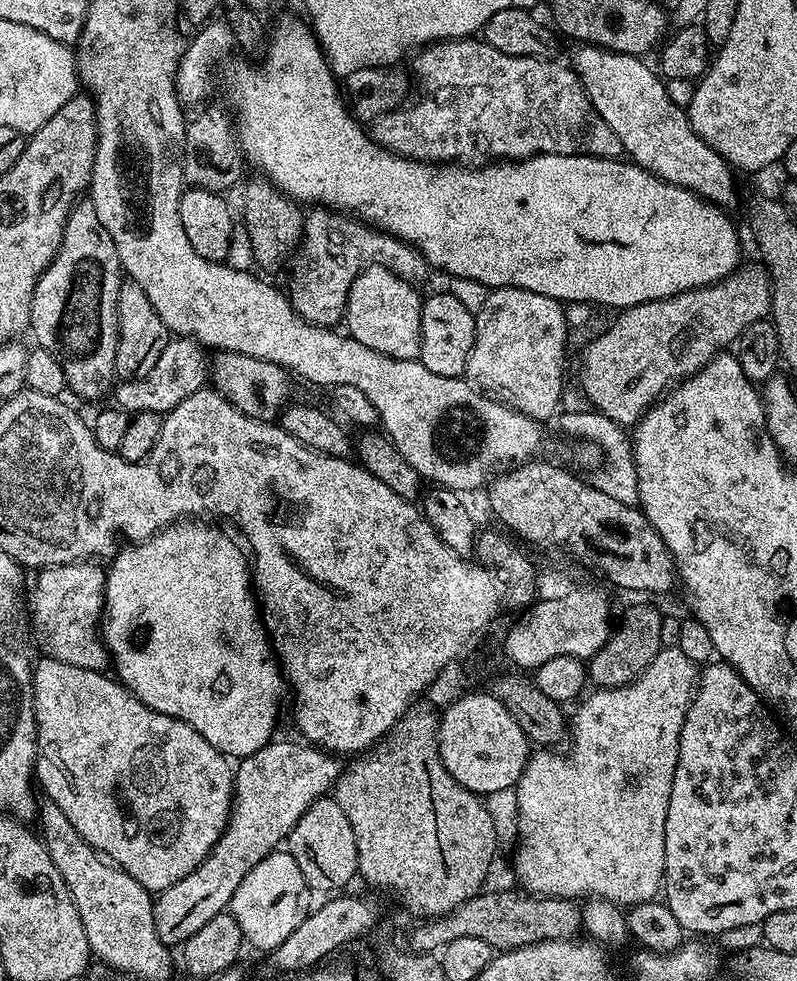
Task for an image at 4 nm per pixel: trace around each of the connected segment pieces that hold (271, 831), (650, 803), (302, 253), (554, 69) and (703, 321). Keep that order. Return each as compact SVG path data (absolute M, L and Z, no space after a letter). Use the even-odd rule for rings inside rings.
M273 739L254 754L243 757L235 765L232 785L232 813L228 825L212 847L212 852L186 878L174 882L153 899L152 913L158 938L169 946L183 945L210 918L225 911L234 898L234 890L266 858L287 841L290 830L306 814L315 800L333 791L342 771L335 755L307 743Z
M675 646L661 647L659 654L654 658L654 662L650 662L650 666L646 666L646 670L640 675L633 684L627 684L621 688L596 688L589 691L587 695L579 701L580 709L576 712L576 717L570 720L570 740L572 736L572 745L568 748L568 753L563 756L562 753L556 752L560 750L536 750L531 753L526 762L526 766L522 770L522 778L516 784L514 795L516 795L516 812L520 815L520 849L516 852L516 876L520 879L519 887L525 893L534 896L557 896L560 900L575 901L576 896L584 896L583 898L595 898L597 900L608 900L612 904L621 906L631 906L641 904L647 900L657 899L658 893L661 891L664 883L664 859L666 858L666 814L670 806L670 790L674 786L674 770L678 766L678 746L680 745L680 735L682 734L682 726L684 719L688 713L688 708L692 704L692 697L695 693L698 683L698 666L694 662L690 662L690 658L686 658L686 654L682 654L682 650Z
M316 206L304 218L304 234L302 237L302 247L291 257L292 277L288 280L286 295L292 301L292 309L308 320L311 324L321 326L336 326L345 319L348 307L348 295L352 285L356 282L356 277L360 275L362 269L369 264L381 264L402 277L403 280L415 281L416 276L420 276L426 269L426 261L420 252L413 245L407 244L404 240L399 240L397 236L390 236L387 232L382 232L378 228L373 228L364 223L363 220L351 215L341 214L331 208Z
M465 38L462 40L437 40L434 44L421 47L419 51L415 53L412 68L416 71L416 80L420 83L420 97L417 98L413 104L411 102L405 103L403 106L399 106L393 109L391 112L385 113L383 116L378 116L371 125L370 132L374 137L376 143L381 144L384 148L388 148L392 152L396 152L399 156L407 156L413 160L427 160L429 162L460 162L465 158L463 156L472 156L477 152L480 156L488 156L484 158L491 158L496 162L515 162L518 160L527 160L530 156L545 156L546 154L562 154L563 156L602 156L605 158L620 158L625 155L624 147L622 142L618 142L618 134L614 134L614 130L610 130L610 126L606 126L606 122L602 118L602 114L598 114L598 110L594 110L594 106L590 102L590 98L586 94L586 90L580 85L580 77L576 75L575 71L567 63L556 64L555 59L550 60L539 60L533 56L515 56L514 54L502 54L502 50L494 50L494 46L490 46L482 38Z
M744 266L733 272L732 275L727 276L725 280L720 281L718 284L710 284L706 288L695 288L689 292L674 294L670 298L662 298L661 300L646 302L645 304L634 306L633 308L625 308L617 311L615 313L616 321L614 321L601 336L594 337L593 340L585 346L584 353L580 356L580 383L578 383L578 388L584 393L589 405L591 405L595 411L602 413L606 418L612 419L617 424L635 426L644 416L644 413L647 412L657 400L661 399L669 389L688 380L695 372L701 372L717 354L723 353L725 349L727 349L724 348L727 344L731 344L731 346L735 345L752 323L763 321L765 317L771 313L771 310L772 285L768 282L767 271L760 266L757 266L757 268L747 268L747 266Z

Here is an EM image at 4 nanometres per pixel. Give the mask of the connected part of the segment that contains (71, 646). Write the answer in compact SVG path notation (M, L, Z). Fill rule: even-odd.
M77 562L74 564L63 564L62 566L54 566L53 568L43 569L39 573L40 576L36 580L36 585L31 585L30 596L32 592L32 632L36 635L36 644L41 648L43 655L50 660L57 660L58 662L66 662L70 666L82 666L86 670L94 670L95 672L104 672L110 664L110 653L104 646L102 639L102 617L104 615L104 581L106 579L106 572L103 567L99 568L99 563L96 562Z

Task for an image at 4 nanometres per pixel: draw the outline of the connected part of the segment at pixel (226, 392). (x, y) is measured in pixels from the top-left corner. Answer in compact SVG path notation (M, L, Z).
M217 351L210 360L211 387L238 410L242 410L242 414L255 420L275 421L288 407L288 380L290 381L289 373L277 364L250 358L246 354Z

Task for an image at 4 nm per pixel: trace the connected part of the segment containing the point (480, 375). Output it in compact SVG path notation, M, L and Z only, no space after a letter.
M493 288L475 317L476 341L470 350L467 379L531 420L552 420L566 389L564 355L570 325L565 305L530 290Z

